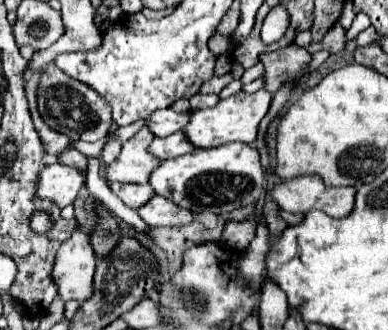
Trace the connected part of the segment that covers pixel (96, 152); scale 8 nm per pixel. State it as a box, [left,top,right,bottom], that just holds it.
[72,135,109,158]

